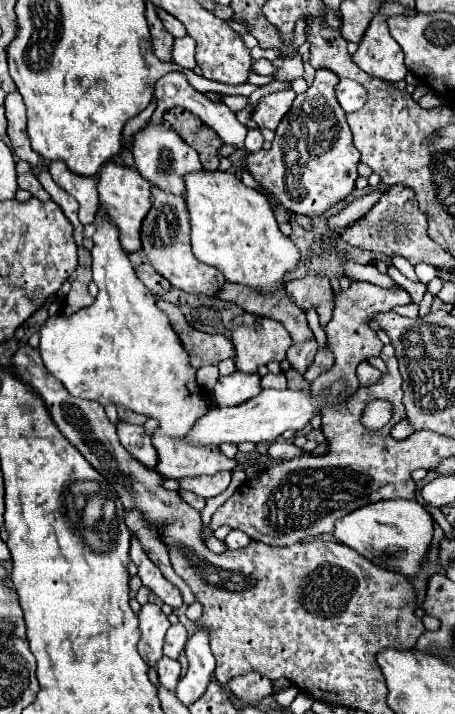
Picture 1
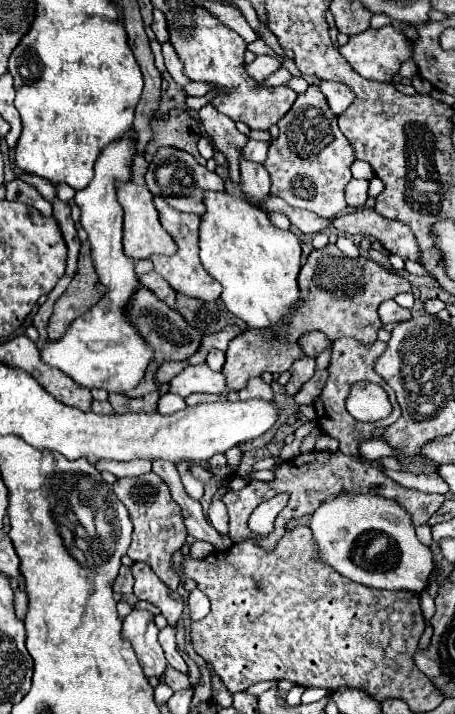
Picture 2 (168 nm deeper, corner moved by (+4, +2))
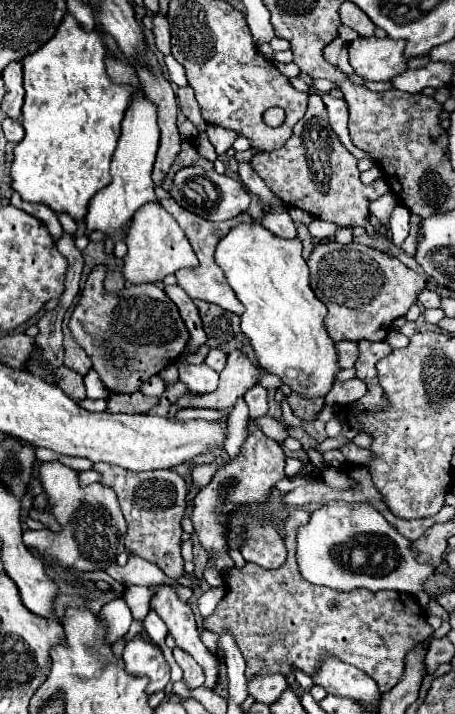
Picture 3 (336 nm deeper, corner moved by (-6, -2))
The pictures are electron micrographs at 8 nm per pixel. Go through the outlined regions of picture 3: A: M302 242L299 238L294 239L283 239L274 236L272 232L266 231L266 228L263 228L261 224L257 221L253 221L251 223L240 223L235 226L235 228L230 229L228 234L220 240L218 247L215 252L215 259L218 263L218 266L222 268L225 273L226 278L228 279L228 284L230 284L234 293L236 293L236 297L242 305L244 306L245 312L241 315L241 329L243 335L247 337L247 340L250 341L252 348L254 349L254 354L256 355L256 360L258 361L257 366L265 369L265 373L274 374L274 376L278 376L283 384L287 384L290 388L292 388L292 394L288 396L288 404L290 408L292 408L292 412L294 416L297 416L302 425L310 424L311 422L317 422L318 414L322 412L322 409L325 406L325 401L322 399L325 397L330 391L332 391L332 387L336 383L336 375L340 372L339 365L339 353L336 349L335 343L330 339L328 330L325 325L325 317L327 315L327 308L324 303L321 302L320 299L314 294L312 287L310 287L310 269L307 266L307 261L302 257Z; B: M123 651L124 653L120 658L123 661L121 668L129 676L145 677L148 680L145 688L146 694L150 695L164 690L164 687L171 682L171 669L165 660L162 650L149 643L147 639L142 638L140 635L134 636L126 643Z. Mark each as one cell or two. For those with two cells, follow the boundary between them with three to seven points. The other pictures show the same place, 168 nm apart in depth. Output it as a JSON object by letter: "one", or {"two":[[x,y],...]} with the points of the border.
{"A":{"two":[[293,393],[303,398],[321,398]]},"B":"one"}

